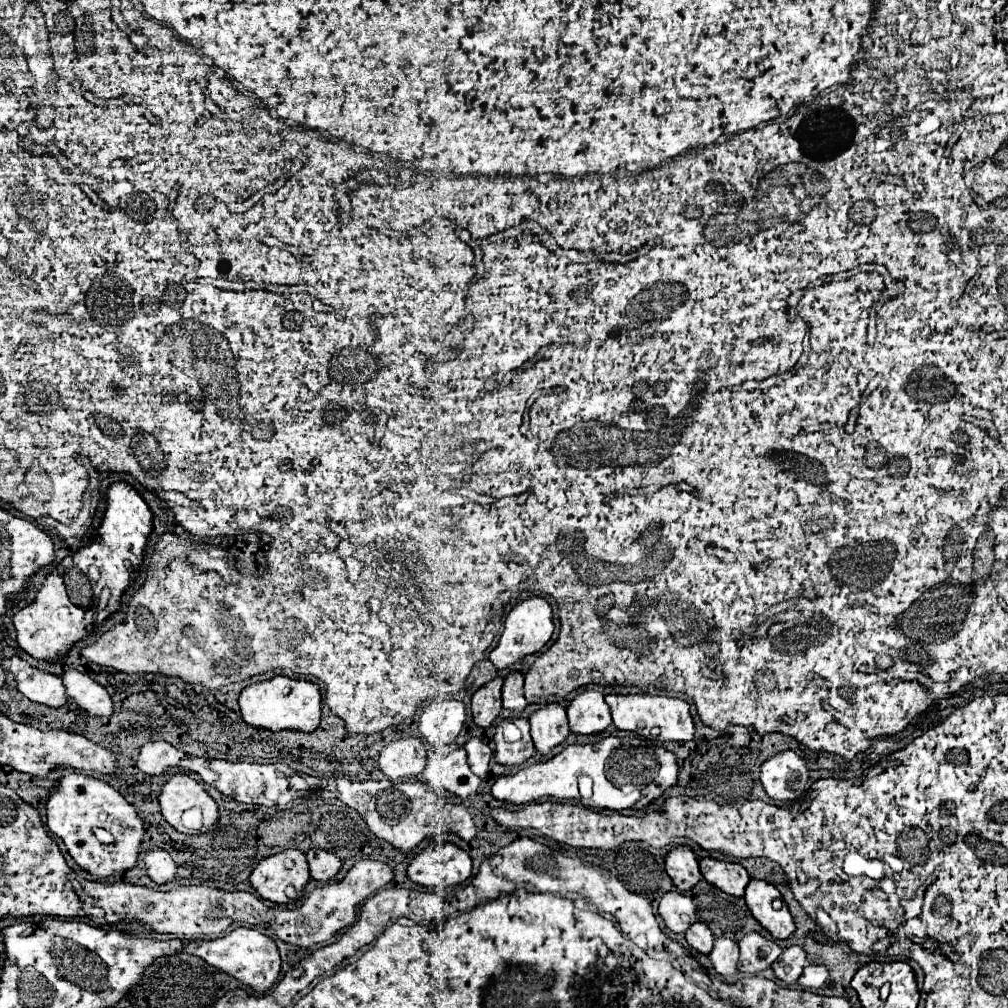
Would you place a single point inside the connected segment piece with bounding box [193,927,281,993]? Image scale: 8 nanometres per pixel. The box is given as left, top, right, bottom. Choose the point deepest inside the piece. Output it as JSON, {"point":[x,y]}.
{"point":[246,954]}

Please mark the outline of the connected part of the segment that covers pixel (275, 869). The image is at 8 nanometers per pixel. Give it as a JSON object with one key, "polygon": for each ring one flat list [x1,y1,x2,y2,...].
{"polygon":[[285,849,275,855,263,857,253,869,249,881,263,899,269,899,273,903,289,903,285,887,293,885,297,893,301,893,309,881,305,853,301,853,299,849]]}

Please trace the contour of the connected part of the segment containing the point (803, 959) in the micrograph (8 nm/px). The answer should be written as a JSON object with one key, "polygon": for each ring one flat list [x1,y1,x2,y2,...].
{"polygon":[[791,945,791,947,783,949,781,957,771,967,773,967,777,979,793,985,801,977,805,965,807,965,807,953,799,945]]}

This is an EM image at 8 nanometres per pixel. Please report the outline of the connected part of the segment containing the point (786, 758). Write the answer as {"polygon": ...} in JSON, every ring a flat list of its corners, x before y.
{"polygon":[[793,751,775,753,761,765,761,785,775,801,795,801,801,797,809,781,805,761]]}

